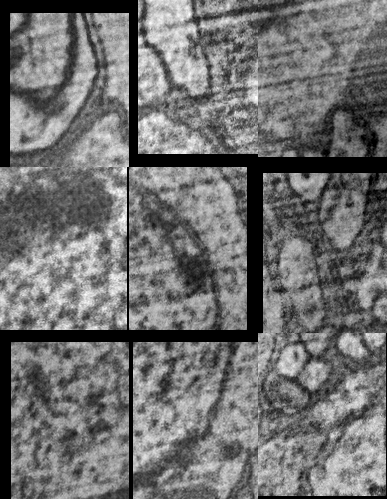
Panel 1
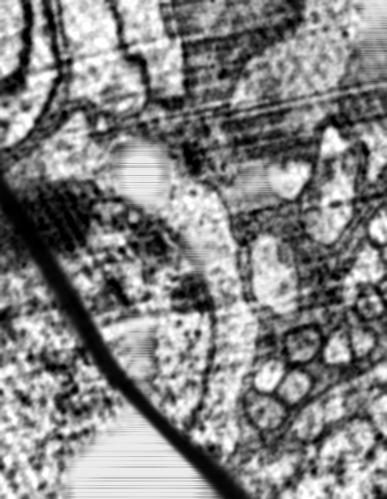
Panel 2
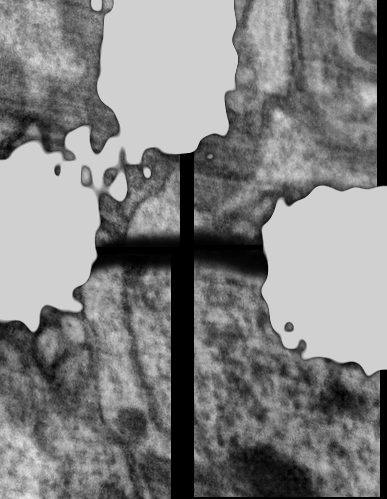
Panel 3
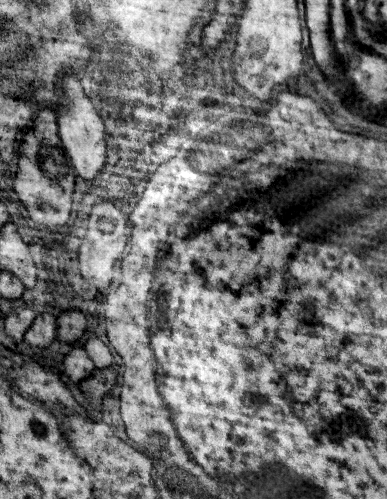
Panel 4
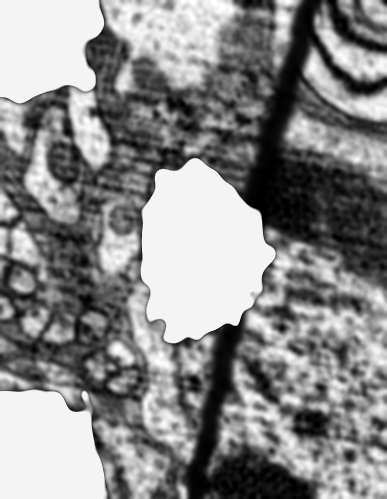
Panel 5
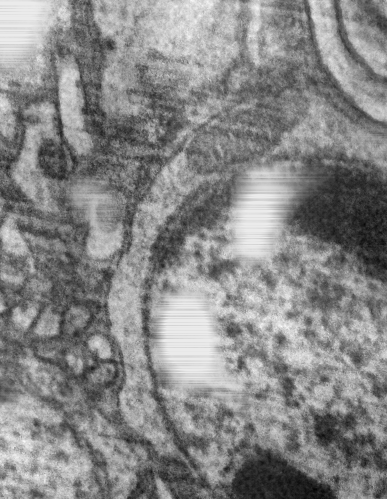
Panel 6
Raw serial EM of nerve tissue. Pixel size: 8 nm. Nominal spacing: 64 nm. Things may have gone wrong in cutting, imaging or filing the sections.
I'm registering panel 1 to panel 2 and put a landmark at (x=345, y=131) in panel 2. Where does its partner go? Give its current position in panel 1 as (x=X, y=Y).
(x=353, y=115)

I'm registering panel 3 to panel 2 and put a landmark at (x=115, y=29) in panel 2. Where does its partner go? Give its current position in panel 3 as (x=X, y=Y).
(x=248, y=25)

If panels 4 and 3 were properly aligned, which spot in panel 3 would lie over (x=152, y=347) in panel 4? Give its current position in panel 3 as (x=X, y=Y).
(x=127, y=323)

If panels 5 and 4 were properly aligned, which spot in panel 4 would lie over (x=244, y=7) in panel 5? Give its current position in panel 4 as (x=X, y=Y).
(x=219, y=2)

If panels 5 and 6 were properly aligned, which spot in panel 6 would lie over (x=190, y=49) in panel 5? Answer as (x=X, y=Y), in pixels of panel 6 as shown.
(x=170, y=45)

